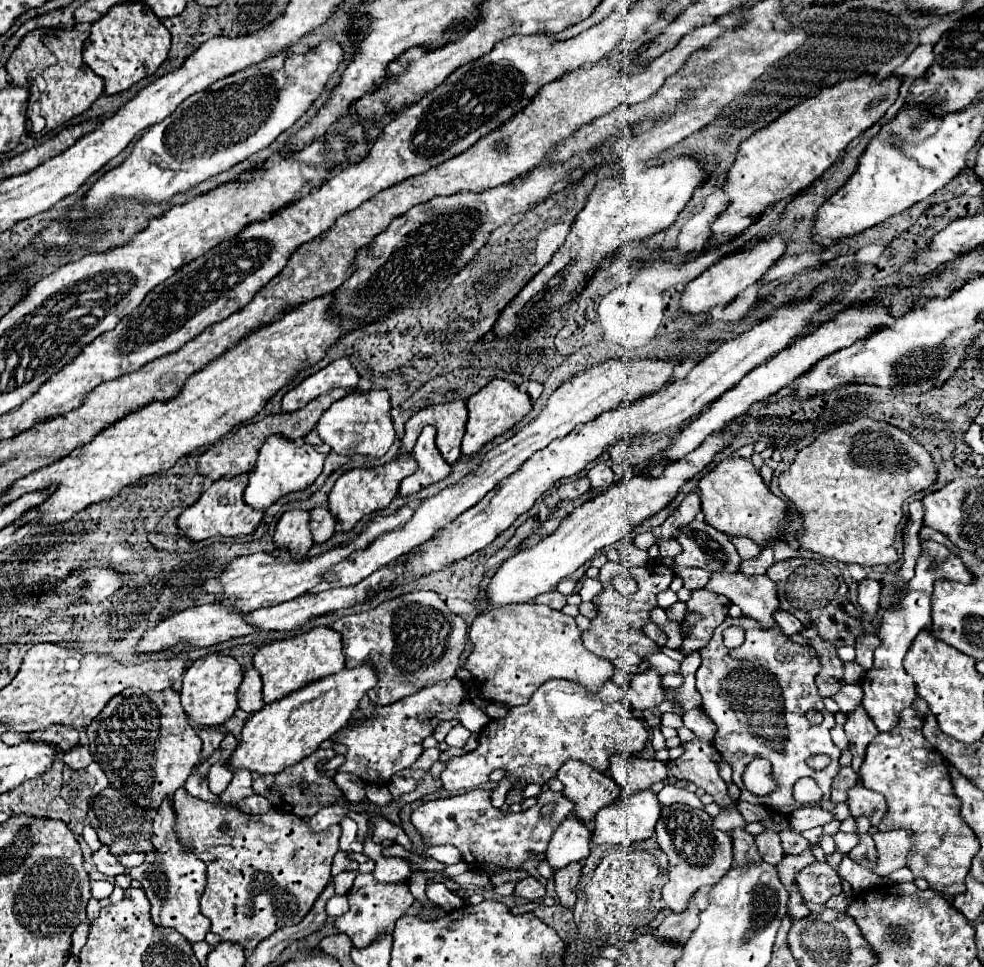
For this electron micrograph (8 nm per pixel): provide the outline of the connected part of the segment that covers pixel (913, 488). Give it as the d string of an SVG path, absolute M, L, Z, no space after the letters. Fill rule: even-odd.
M863 417L863 419L857 419L853 423L843 423L843 425L835 427L835 429L829 429L829 431L821 433L811 445L801 449L797 453L795 461L791 463L791 467L779 475L779 489L791 501L791 505L797 511L797 515L801 517L801 527L797 531L797 539L799 539L803 549L809 549L813 553L819 553L823 557L837 559L837 561L843 561L843 563L857 563L861 567L875 567L875 565L889 565L889 563L895 563L899 559L897 551L893 549L893 541L895 541L895 535L897 535L897 525L899 525L899 521L903 517L901 505L913 493L923 491L931 483L935 483L935 479L937 479L937 469L935 469L935 463L933 463L931 455L921 445L917 445L905 431L901 431L901 429L897 429L897 427L893 427L893 425L885 423L885 421L873 421L873 419L865 419Z

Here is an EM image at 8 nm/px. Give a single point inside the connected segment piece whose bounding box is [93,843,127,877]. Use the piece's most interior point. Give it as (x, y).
(102, 858)

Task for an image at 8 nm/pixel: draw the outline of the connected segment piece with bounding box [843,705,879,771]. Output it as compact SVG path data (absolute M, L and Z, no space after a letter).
M859 705L851 715L847 715L843 729L847 733L849 751L853 755L851 765L855 771L859 771L863 757L865 757L865 749L879 735L879 731L877 731L875 723L869 719L869 715L863 711L863 705Z

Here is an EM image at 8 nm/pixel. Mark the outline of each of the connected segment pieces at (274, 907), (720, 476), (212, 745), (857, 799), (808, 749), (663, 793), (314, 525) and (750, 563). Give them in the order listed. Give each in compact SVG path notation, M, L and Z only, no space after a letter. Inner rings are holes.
M183 787L173 795L173 807L177 813L177 833L187 847L207 865L207 885L201 895L201 913L211 919L211 931L223 941L239 943L243 949L253 951L259 941L269 937L273 931L299 923L319 893L331 879L331 861L339 849L339 825L321 833L309 831L307 823L295 815L269 811L265 815L237 813L231 805L211 805L193 795Z
M727 457L721 461L713 471L705 473L703 479L699 479L699 495L705 521L721 533L743 535L753 539L757 545L769 545L771 541L779 539L787 505L783 499L775 497L769 491L749 459Z
M207 727L207 729L201 729L199 731L199 737L201 737L201 741L203 741L203 751L201 751L201 757L203 759L207 759L217 747L219 747L219 743L223 741L223 737L225 737L225 733L223 731L215 731L215 729L211 729L211 727Z
M861 783L853 785L849 791L847 791L847 805L849 805L849 811L853 817L859 817L859 815L865 815L869 817L869 821L877 827L881 817L885 815L887 811L887 805L885 805L885 799L883 795L863 787Z
M729 617L713 631L711 641L703 647L701 667L697 669L697 691L701 693L701 709L711 717L717 725L717 735L713 739L715 747L723 753L727 763L733 767L733 783L741 791L741 801L757 803L769 807L779 815L789 815L799 809L791 795L793 785L799 777L813 777L823 791L823 799L827 801L831 795L831 779L839 771L839 747L831 741L829 729L835 725L833 713L829 713L823 705L821 695L817 693L815 675L819 673L819 661L811 653L807 645L795 645L787 635L779 631L779 627L763 629L751 617ZM731 625L739 625L745 629L745 643L737 649L727 649L723 645L723 631ZM809 709L817 709L823 713L821 725L811 725L805 719ZM825 753L831 757L831 765L823 771L813 771L807 767L807 759L811 755ZM765 757L773 765L773 777L777 781L777 791L757 797L743 785L745 767L757 759Z
M665 785L659 793L657 793L657 799L659 799L659 803L661 805L673 805L673 803L685 803L685 805L691 805L691 807L695 807L695 809L703 809L703 803L701 803L701 799L695 795L695 793L691 793L691 791L687 791L687 789L679 789L679 787L675 787L675 785Z
M319 505L311 511L311 529L313 529L313 541L323 543L327 541L337 527L337 517L333 511L329 511L329 505Z
M761 547L759 557L741 561L741 571L743 571L745 575L757 575L757 573L765 573L773 563L775 563L775 559L773 559L771 547Z

